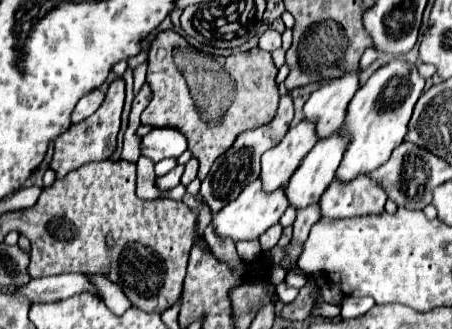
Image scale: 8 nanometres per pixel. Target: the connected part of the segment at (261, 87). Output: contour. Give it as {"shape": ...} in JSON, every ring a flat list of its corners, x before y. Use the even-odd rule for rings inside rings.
{"shape":[[164,30,164,32,158,32,158,36,150,42,146,82,150,84,154,96,152,96,150,104,146,106,146,110,142,112,142,124,174,126,174,128,182,130,188,136,188,148,192,150,192,156,200,160,198,178,204,180,204,176,212,168,214,160,234,144,236,136,240,132,258,128,258,126,262,126,260,122,268,122,276,114,280,94,278,94,278,86,276,86,274,78,276,78,278,68,272,62,272,54,262,52,260,48,252,48,248,52,238,52,238,54,232,54,228,58,222,58,222,66,226,68,226,72,236,82,236,95,230,108,226,110,224,118,210,124,208,120,202,118,182,72,174,64,172,50,180,44,178,38,180,36,176,32]]}

